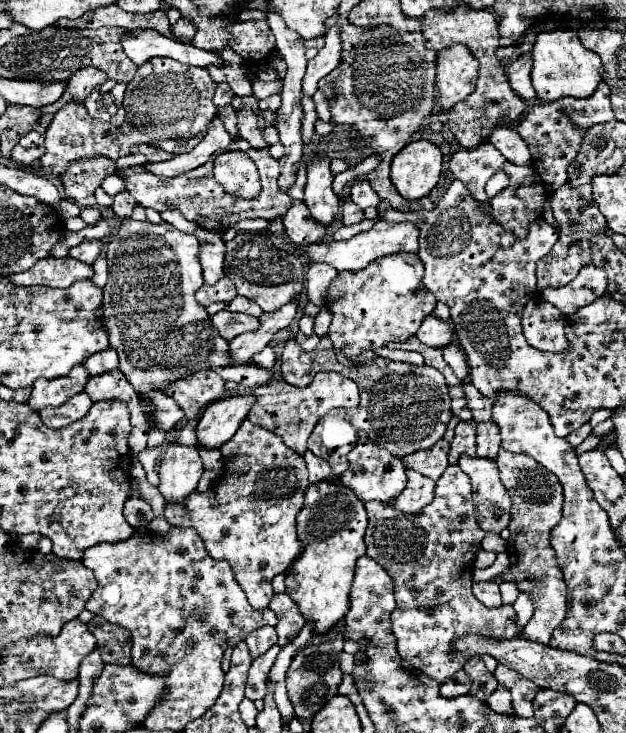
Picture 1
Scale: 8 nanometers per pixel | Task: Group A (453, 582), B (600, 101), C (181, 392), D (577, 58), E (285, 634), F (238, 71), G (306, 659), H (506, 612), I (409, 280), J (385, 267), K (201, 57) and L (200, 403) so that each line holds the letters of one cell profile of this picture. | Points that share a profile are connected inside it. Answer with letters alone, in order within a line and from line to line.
A H
B
C L
D
E
F
G
I J
K

